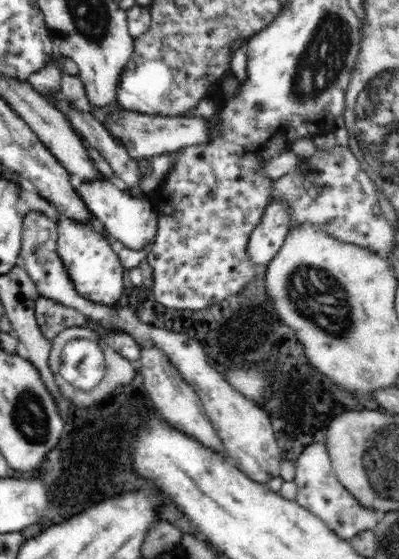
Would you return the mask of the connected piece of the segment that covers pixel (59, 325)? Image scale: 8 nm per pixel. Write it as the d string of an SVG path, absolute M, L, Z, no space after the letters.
M46 297L37 298L34 310L38 327L50 342L66 328L87 325L88 318L81 312Z

